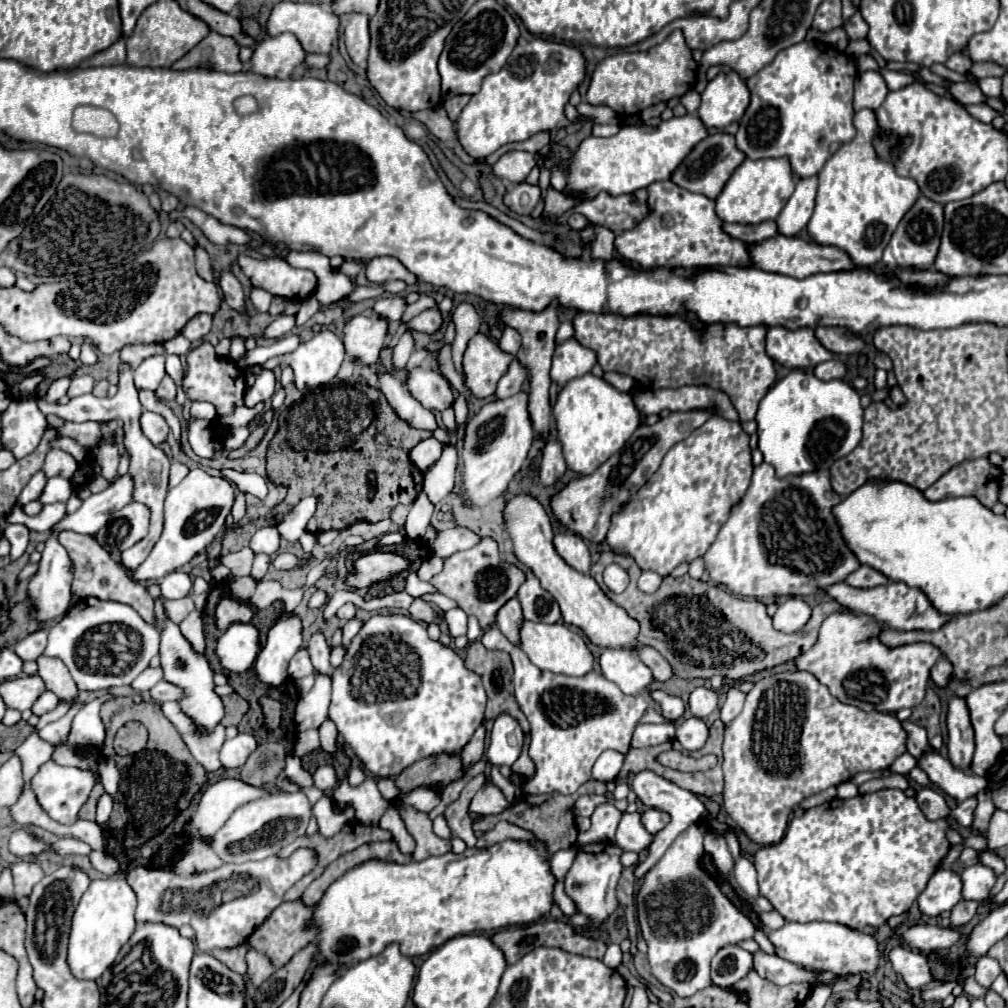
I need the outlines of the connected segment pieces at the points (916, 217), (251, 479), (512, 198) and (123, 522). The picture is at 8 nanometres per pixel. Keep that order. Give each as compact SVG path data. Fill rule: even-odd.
M920 196L914 202L914 206L904 214L896 232L892 234L892 240L884 250L882 266L888 268L888 270L898 270L898 268L928 270L928 268L932 268L934 258L938 254L938 246L940 246L942 226L944 226L944 206Z
M222 470L222 476L232 480L238 486L238 490L240 490L238 498L242 498L244 494L254 494L258 498L264 498L268 494L266 482L258 474L240 474L240 472L234 472L234 470Z
M520 182L520 184L510 186L508 194L504 196L504 204L516 214L532 214L532 210L536 208L540 198L542 198L540 186Z
M130 502L114 512L108 524L96 534L96 542L110 554L122 554L148 534L150 508L140 502Z

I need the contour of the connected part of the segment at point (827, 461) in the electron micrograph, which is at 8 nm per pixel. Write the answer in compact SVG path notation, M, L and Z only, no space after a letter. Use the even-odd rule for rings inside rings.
M792 370L780 382L776 382L768 394L762 398L758 414L758 448L764 454L764 462L774 464L778 476L804 474L814 470L826 470L842 456L850 454L862 438L862 406L858 392L842 380L818 380L810 372Z

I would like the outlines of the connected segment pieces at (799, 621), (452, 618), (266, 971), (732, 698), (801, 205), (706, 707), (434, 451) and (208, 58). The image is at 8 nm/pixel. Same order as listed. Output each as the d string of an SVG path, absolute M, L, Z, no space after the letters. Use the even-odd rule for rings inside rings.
M788 598L782 602L774 614L774 628L786 634L802 632L806 622L810 620L812 608L802 598Z
M454 608L454 610L448 610L446 616L444 616L446 624L448 624L448 632L452 638L456 636L466 636L466 624L468 624L468 616L460 610L460 608Z
M248 950L248 952L246 952L246 966L248 966L246 978L248 978L254 986L260 986L260 984L274 972L274 966L270 964L270 960L268 960L264 954L258 954L258 952L254 952L254 950Z
M730 688L730 690L728 690L726 702L724 702L724 706L720 708L720 720L722 720L724 726L728 726L728 724L738 716L738 712L742 712L744 698L746 698L746 694L740 692L738 688Z
M806 178L796 182L796 190L782 208L782 212L776 218L778 234L782 236L796 236L800 230L806 228L812 210L814 210L814 196L818 188L818 178Z
M694 688L688 698L688 710L696 718L706 718L710 716L718 706L718 696L710 688Z
M428 438L428 440L422 440L422 442L412 450L410 458L412 458L412 462L418 466L420 472L428 472L428 470L436 464L436 460L440 458L440 454L442 454L440 442L438 442L436 438Z
M216 32L208 34L208 40L204 38L198 42L192 52L188 52L184 58L180 58L172 68L186 70L186 68L212 68L220 72L240 72L242 62L238 58L238 44L232 38L220 36Z

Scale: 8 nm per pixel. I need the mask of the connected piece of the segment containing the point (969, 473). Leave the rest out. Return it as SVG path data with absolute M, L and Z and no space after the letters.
M988 458L970 460L954 466L938 482L934 482L926 492L926 500L944 500L952 496L974 496L986 508L998 502L1000 490L1000 470L988 462Z

